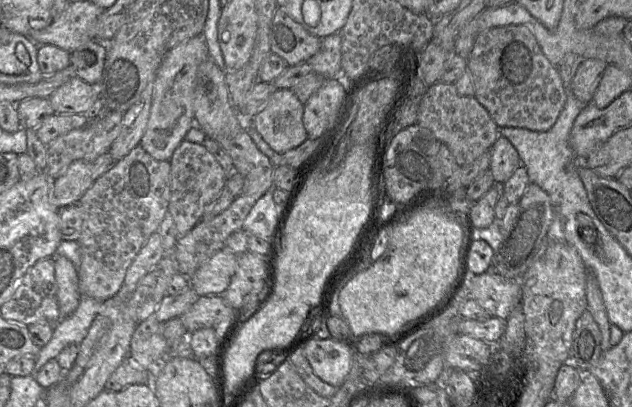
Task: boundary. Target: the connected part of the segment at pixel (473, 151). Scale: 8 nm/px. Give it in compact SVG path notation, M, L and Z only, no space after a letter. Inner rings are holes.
M442 81L428 87L419 105L417 123L429 129L441 143L450 149L459 166L470 164L485 152L490 151L501 135L498 125L474 96L463 96L458 93L454 84Z

